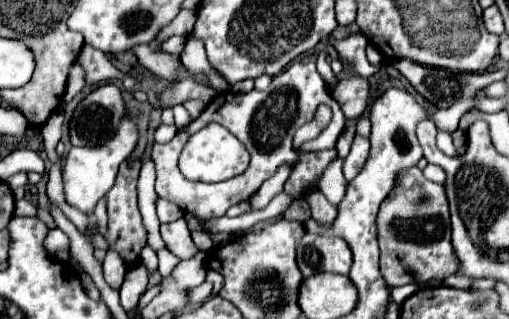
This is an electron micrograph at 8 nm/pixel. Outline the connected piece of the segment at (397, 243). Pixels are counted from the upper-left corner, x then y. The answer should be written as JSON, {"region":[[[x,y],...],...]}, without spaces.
{"region":[[[417,167],[397,173],[397,185],[389,197],[381,203],[379,217],[379,249],[381,249],[381,273],[387,285],[427,283],[429,279],[447,279],[459,269],[459,259],[451,245],[451,221],[449,205],[443,185],[437,185],[423,177]]]}

